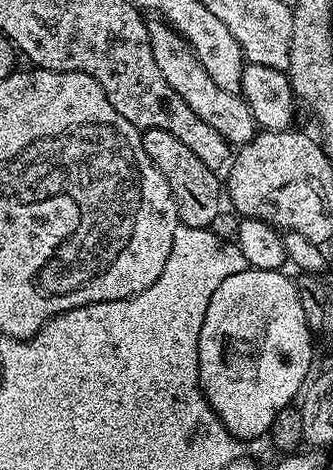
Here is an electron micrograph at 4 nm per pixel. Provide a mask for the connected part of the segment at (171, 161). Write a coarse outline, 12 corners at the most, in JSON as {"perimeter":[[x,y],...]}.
{"perimeter":[[167,129],[141,131],[178,224],[210,228],[223,183]]}

